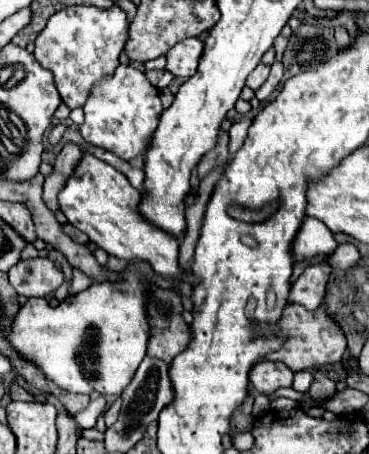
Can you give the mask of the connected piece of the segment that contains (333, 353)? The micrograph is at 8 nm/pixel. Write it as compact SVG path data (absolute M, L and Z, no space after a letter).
M287 305L283 309L283 319L279 319L279 331L283 331L287 335L287 343L279 351L273 351L271 355L267 355L267 359L281 361L291 371L337 363L337 361L341 361L345 347L347 347L347 339L345 339L343 331L335 325L335 321L331 317L325 315L323 305L311 313L301 305Z

